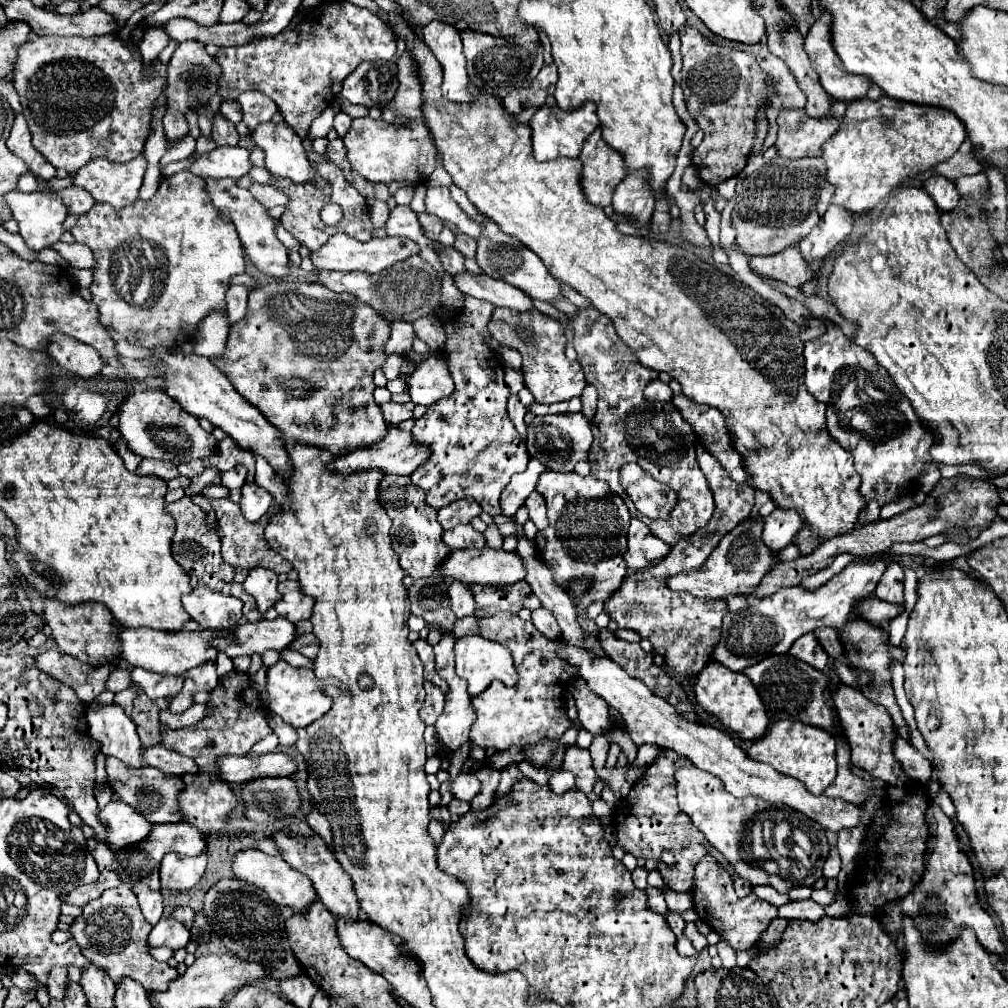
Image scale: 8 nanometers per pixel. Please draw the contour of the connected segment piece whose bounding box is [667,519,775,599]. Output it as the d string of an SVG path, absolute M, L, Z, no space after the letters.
M747 519L745 523L737 525L731 533L727 533L721 543L713 549L713 553L707 557L707 561L699 569L691 569L687 573L677 573L667 579L667 585L671 591L689 591L695 597L711 597L721 599L729 593L743 595L751 589L755 589L765 573L775 563L775 555L765 547L761 539L763 521L761 519Z

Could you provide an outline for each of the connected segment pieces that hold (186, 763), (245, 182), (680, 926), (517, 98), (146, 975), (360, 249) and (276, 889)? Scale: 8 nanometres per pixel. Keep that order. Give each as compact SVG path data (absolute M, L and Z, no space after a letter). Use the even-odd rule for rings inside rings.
M163 745L143 749L143 761L145 765L161 769L163 773L171 773L175 777L199 773L199 767L191 757L183 757L171 749L165 749Z
M249 175L241 177L239 181L239 187L245 187L251 191L251 195L265 207L265 209L271 209L275 205L285 205L289 201L289 197L281 191L281 189L275 189L271 185L261 185L261 183L255 183Z
M669 911L669 913L667 913L667 923L669 923L671 931L673 931L675 935L677 935L677 939L679 939L679 937L683 937L683 929L685 929L685 921L681 919L681 915L677 915L677 913Z
M515 89L515 91L511 91L505 99L501 99L501 105L503 105L503 109L507 111L507 113L519 113L521 109L523 109L523 101L521 101L521 95L519 95L519 89Z
M127 885L107 889L99 899L89 901L83 907L83 913L69 927L71 939L81 947L83 955L99 969L105 969L113 983L117 985L123 979L139 981L147 993L161 993L175 979L177 971L167 963L159 963L149 955L147 937L153 925L145 921L137 897Z
M335 235L331 241L327 241L321 249L311 251L311 261L315 269L327 269L327 271L365 271L365 273L379 273L379 269L385 269L387 265L393 265L397 261L405 261L411 255L419 253L419 245L405 237L383 237L383 239L371 239L367 243L359 243L353 237L347 235Z
M259 849L239 851L239 853L233 857L233 873L235 873L239 879L243 879L243 881L247 881L247 883L251 883L251 885L263 889L265 893L269 893L271 901L275 901L277 905L289 907L295 915L307 913L307 909L309 909L309 907L313 905L313 901L317 899L311 881L309 881L303 873L291 869L281 857L269 857L269 855L265 855L263 851L259 851Z

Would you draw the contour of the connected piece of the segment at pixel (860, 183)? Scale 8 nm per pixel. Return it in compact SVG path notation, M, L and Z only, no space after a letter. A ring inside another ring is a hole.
M885 95L879 101L871 101L867 97L857 99L849 105L839 131L827 141L827 147L823 145L821 157L825 159L825 165L827 165L825 179L835 187L835 195L831 203L855 215L869 213L879 205L881 199L885 199L891 193L891 189L917 177L919 173L933 169L937 163L947 161L961 147L965 137L967 137L965 127L951 111L903 103L903 101L889 99Z

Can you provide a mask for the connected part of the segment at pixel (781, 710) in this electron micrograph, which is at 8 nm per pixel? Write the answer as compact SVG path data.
M765 657L759 663L747 667L743 671L755 685L755 689L761 695L763 705L767 707L767 715L771 721L779 719L791 719L791 721L801 721L807 725L821 727L825 731L835 731L835 709L825 697L829 693L829 675L823 671L813 669L811 665L791 657Z

